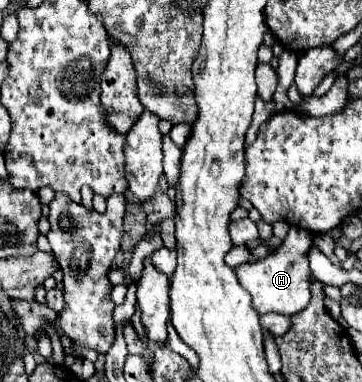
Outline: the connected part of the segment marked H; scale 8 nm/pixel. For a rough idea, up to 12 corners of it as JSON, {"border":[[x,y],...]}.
{"border":[[291,227],[273,255],[235,269],[259,315],[309,305],[311,235]]}

